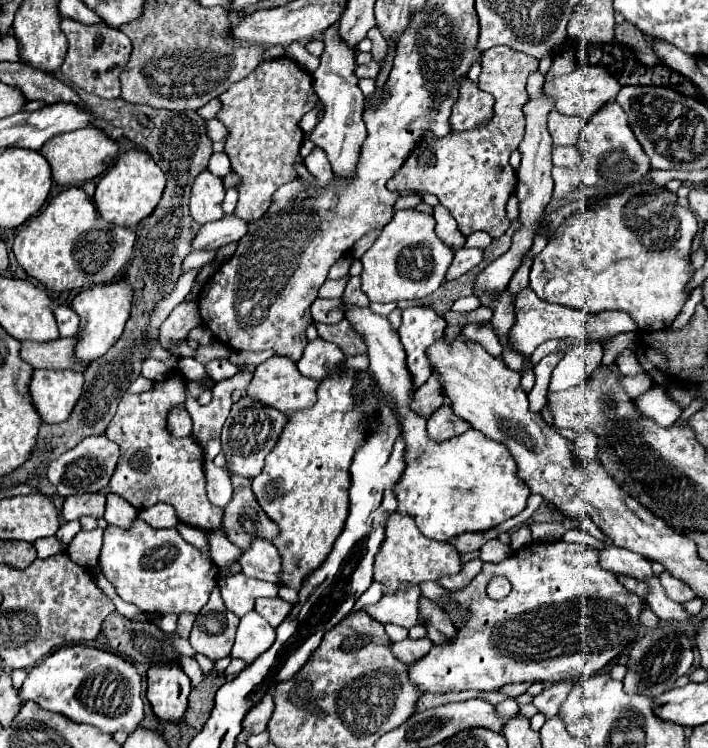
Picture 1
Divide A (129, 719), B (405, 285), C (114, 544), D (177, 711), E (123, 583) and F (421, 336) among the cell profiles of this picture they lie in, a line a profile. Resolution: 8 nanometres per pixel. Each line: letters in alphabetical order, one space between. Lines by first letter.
A
B
C E
D
F

